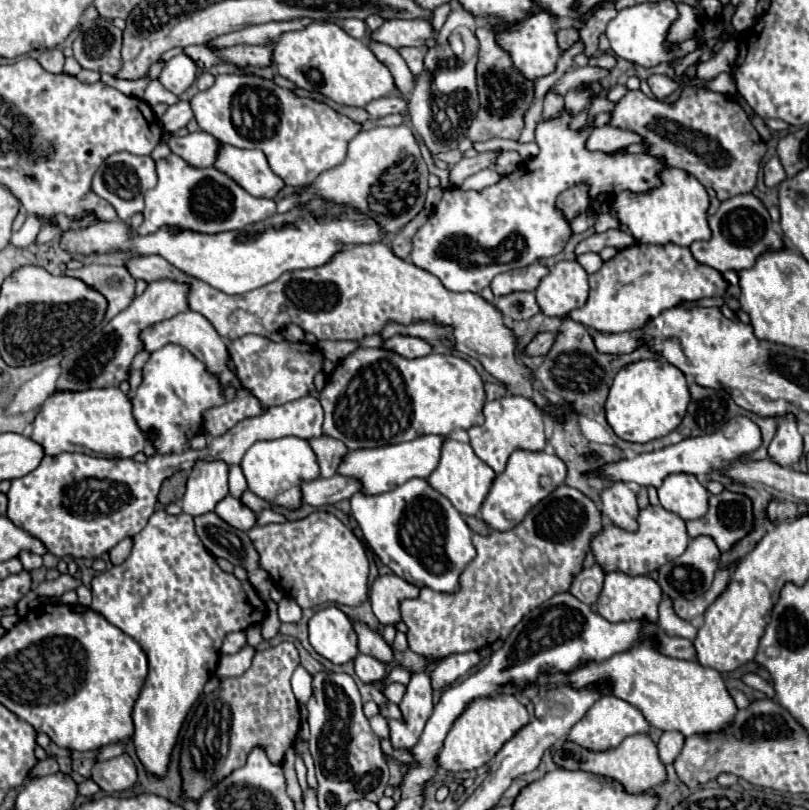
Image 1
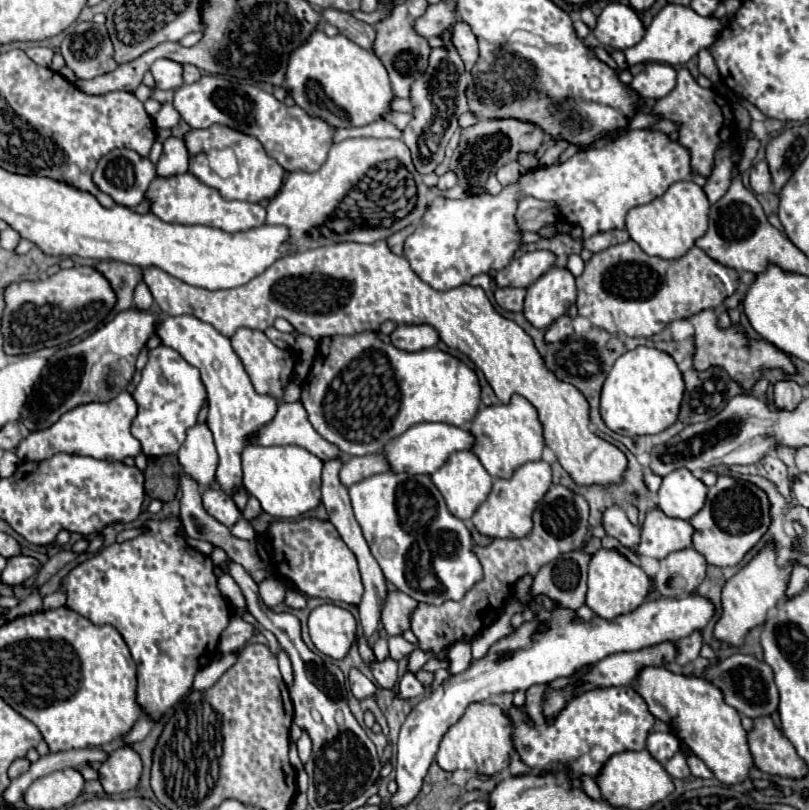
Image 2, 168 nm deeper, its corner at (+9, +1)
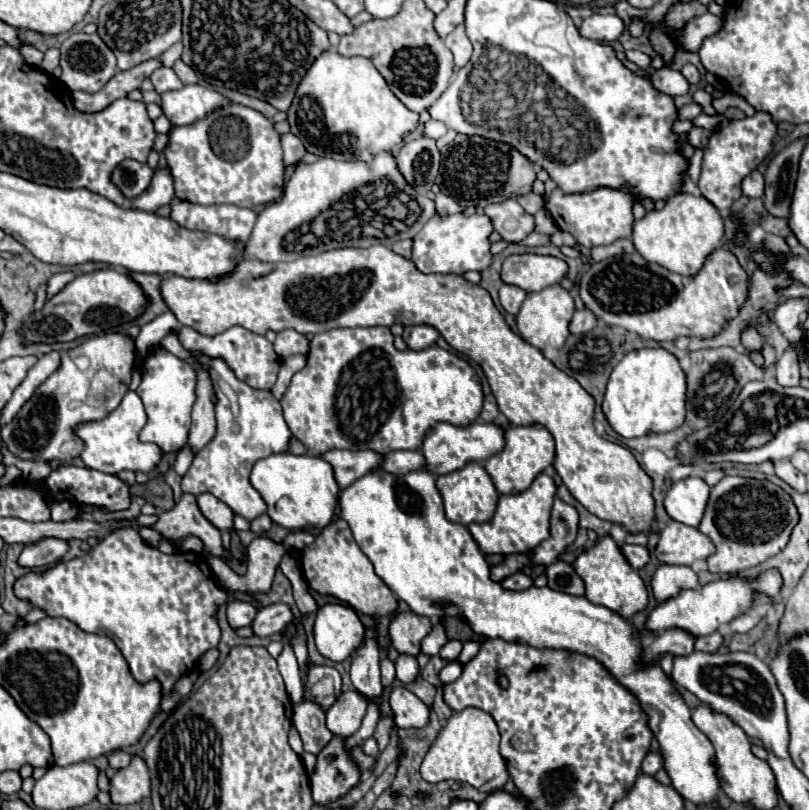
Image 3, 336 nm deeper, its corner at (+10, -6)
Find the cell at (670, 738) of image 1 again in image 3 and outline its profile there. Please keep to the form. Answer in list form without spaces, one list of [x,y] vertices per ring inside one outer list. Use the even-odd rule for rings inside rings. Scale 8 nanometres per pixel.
[[[649,752],[649,754],[645,756],[645,760],[643,760],[641,772],[653,776],[653,774],[657,774],[661,768],[663,768],[663,756],[661,756],[661,752]]]

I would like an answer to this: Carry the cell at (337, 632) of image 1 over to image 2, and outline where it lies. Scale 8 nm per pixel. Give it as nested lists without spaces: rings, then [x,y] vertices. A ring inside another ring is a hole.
[[[334,603],[318,605],[308,617],[308,629],[318,651],[332,659],[344,659],[356,641],[354,615]]]

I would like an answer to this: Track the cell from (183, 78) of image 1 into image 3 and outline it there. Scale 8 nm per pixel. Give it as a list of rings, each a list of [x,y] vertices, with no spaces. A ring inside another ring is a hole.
[[[159,68],[159,70],[155,70],[155,72],[151,74],[151,82],[153,82],[157,94],[183,88],[181,80],[177,78],[177,74],[175,74],[171,68]]]

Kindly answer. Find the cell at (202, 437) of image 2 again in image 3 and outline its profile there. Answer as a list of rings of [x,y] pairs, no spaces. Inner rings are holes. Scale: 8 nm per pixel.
[[[197,370],[197,402],[193,406],[193,426],[189,430],[187,446],[193,450],[193,454],[199,454],[213,438],[217,432],[217,422],[215,422],[215,412],[213,412],[213,386],[207,376],[207,372]]]

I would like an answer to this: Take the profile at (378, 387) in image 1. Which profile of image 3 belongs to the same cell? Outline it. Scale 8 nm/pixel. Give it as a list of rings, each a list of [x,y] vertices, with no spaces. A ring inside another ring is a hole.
[[[339,328],[339,330],[329,330],[329,332],[321,332],[321,334],[313,336],[309,354],[307,354],[307,366],[293,376],[285,396],[281,398],[281,406],[283,406],[283,416],[285,416],[289,430],[293,432],[293,436],[297,436],[309,448],[311,456],[321,456],[323,452],[333,450],[333,448],[373,450],[377,454],[387,454],[393,450],[417,450],[421,446],[421,436],[425,436],[425,432],[429,428],[433,428],[433,424],[437,424],[437,422],[449,422],[453,426],[473,424],[481,412],[481,406],[483,406],[483,390],[481,390],[481,382],[479,382],[479,376],[475,374],[475,370],[465,360],[457,358],[455,354],[449,354],[447,350],[443,350],[439,346],[431,346],[431,348],[425,348],[419,352],[413,352],[413,350],[399,352],[399,350],[395,350],[395,346],[391,342],[389,328]]]

